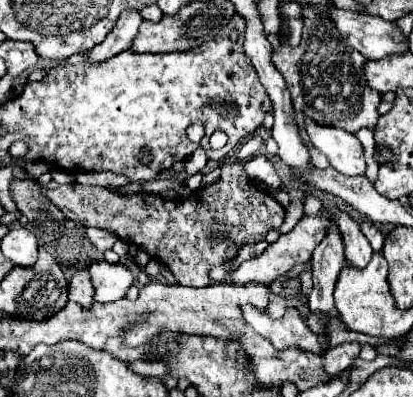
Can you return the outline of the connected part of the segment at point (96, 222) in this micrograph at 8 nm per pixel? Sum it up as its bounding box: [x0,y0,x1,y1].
[40,163,286,287]

